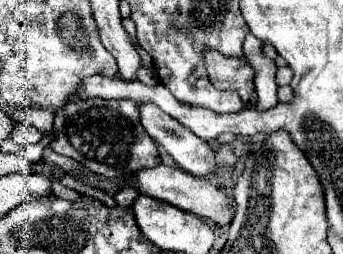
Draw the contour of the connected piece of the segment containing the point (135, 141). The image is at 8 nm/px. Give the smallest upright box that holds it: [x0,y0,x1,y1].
[50,99,158,183]

